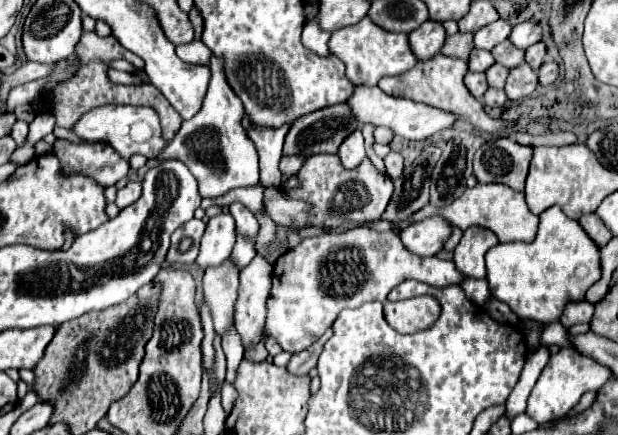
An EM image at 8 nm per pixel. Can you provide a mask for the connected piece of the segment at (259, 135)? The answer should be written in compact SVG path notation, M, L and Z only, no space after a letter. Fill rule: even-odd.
M242 118L244 130L248 134L248 138L252 138L256 150L258 150L258 158L260 158L260 182L266 188L278 188L280 184L280 170L278 170L278 160L282 156L282 144L284 144L284 136L290 128L292 122L288 122L286 126L278 126L278 128L262 128L258 130L258 126L248 126L250 118Z

